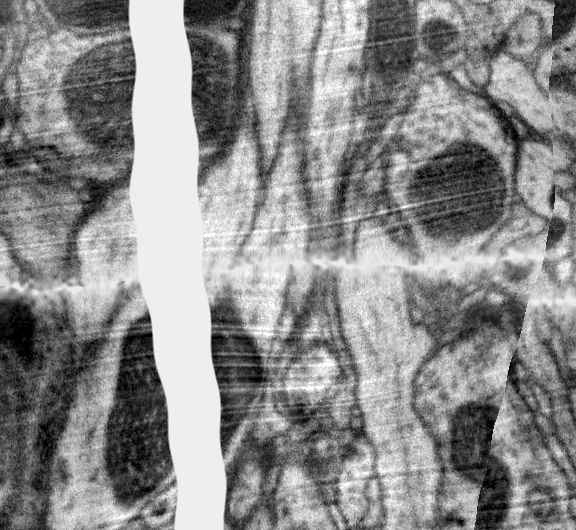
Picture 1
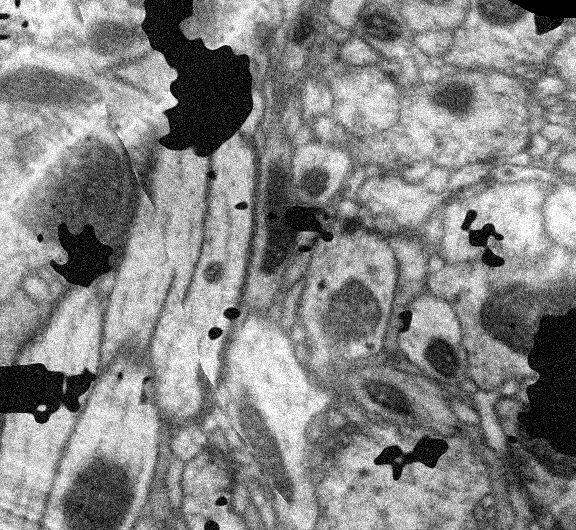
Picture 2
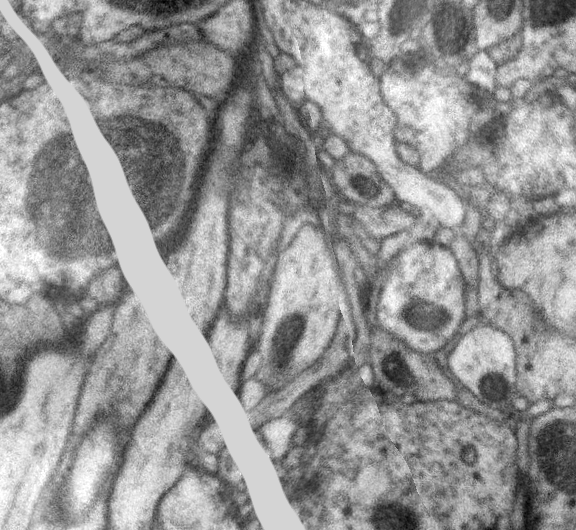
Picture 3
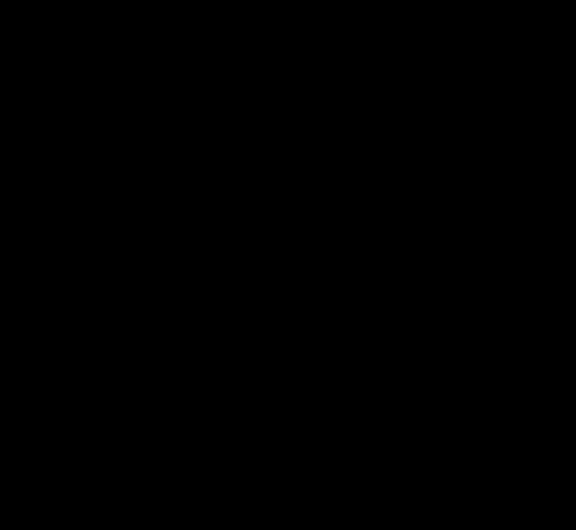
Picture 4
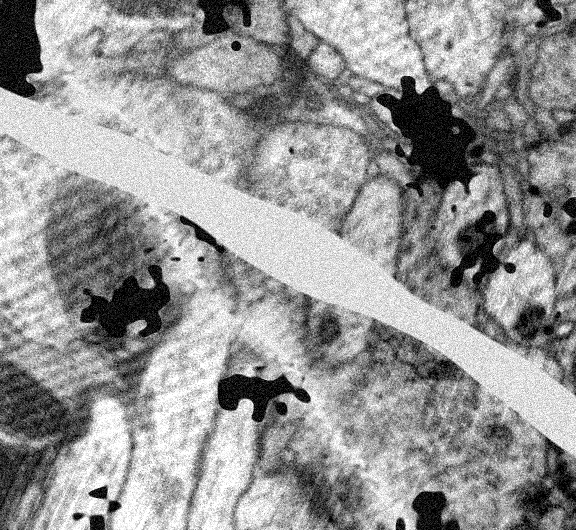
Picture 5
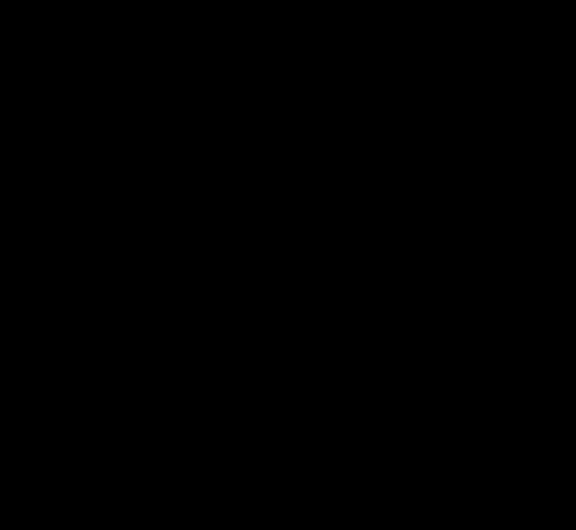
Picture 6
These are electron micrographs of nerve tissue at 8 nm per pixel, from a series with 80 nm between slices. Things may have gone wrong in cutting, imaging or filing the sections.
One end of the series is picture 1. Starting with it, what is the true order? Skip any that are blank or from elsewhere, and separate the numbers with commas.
1, 2, 3, 5

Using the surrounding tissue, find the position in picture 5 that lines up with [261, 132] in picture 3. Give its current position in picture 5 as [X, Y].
[296, 116]

